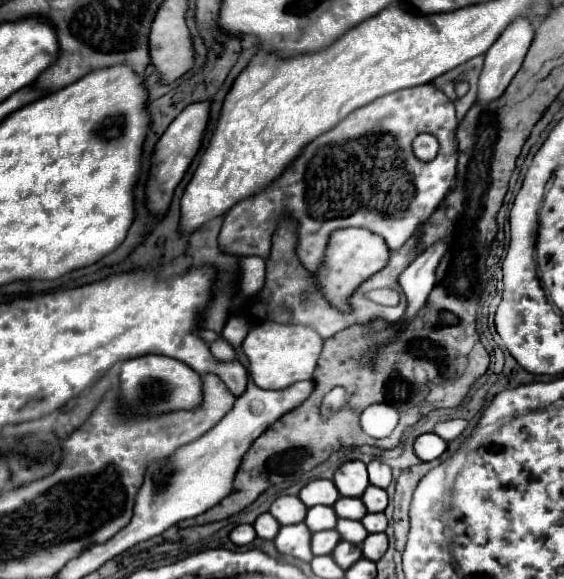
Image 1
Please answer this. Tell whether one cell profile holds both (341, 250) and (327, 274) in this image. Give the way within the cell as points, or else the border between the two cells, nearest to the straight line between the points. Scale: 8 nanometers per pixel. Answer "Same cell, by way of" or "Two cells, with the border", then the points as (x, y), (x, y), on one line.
Same cell, by way of (333, 262)

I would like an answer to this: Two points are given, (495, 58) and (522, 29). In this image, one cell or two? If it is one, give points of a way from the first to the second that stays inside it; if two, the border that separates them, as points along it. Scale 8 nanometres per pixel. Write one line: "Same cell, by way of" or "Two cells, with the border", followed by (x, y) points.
Same cell, by way of (499, 56)

